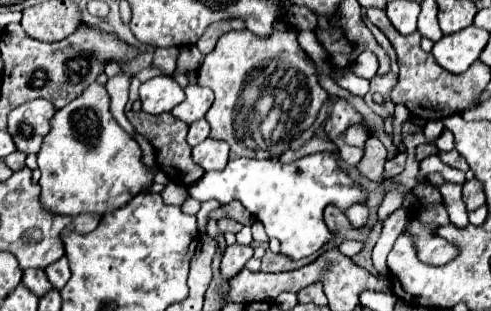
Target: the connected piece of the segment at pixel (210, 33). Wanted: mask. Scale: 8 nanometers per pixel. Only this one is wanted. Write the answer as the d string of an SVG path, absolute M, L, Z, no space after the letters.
M240 18L214 22L210 28L206 28L206 32L204 32L202 38L196 42L196 46L198 46L198 50L200 50L202 54L208 54L208 52L214 50L216 42L218 42L218 38L220 38L222 34L226 34L226 32L230 32L230 30L244 30L244 28L246 28L246 26L244 26L244 22L242 22Z

